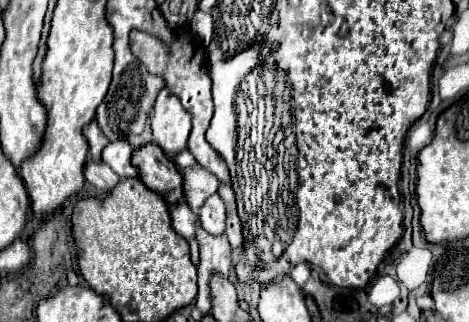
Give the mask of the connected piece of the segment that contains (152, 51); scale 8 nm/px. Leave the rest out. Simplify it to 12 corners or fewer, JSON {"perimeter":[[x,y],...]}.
{"perimeter":[[187,29],[171,51],[131,33],[131,51],[191,113],[189,151],[229,181],[205,133],[213,115],[205,51]]}

